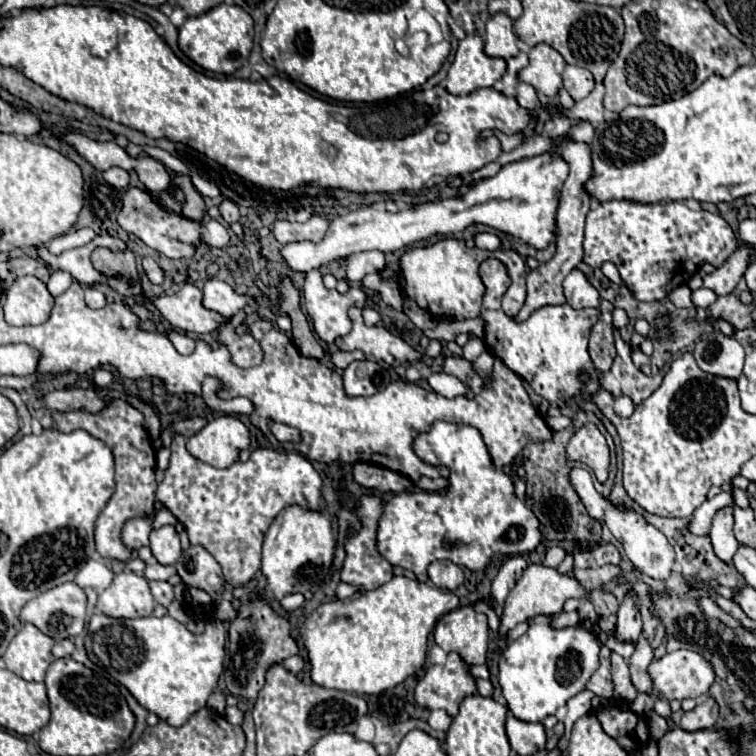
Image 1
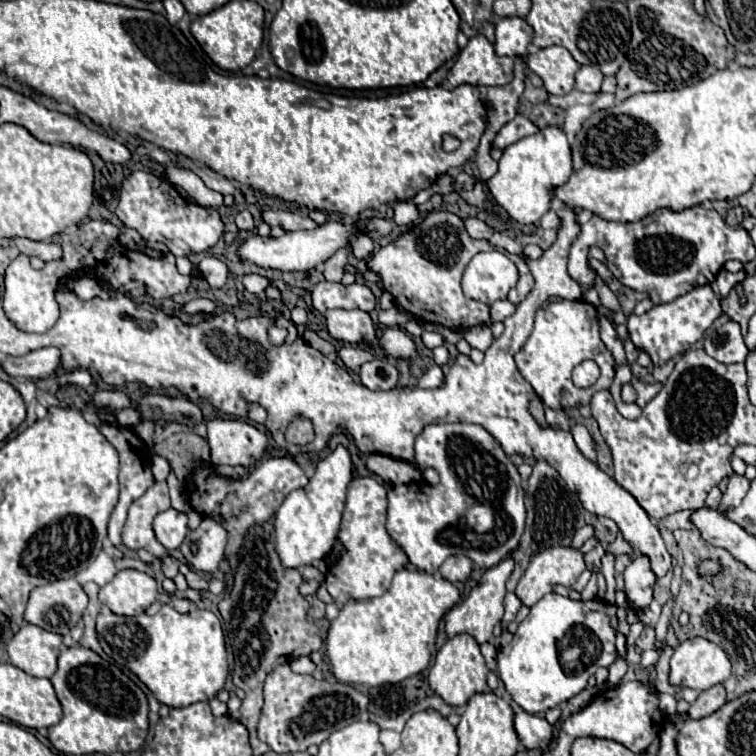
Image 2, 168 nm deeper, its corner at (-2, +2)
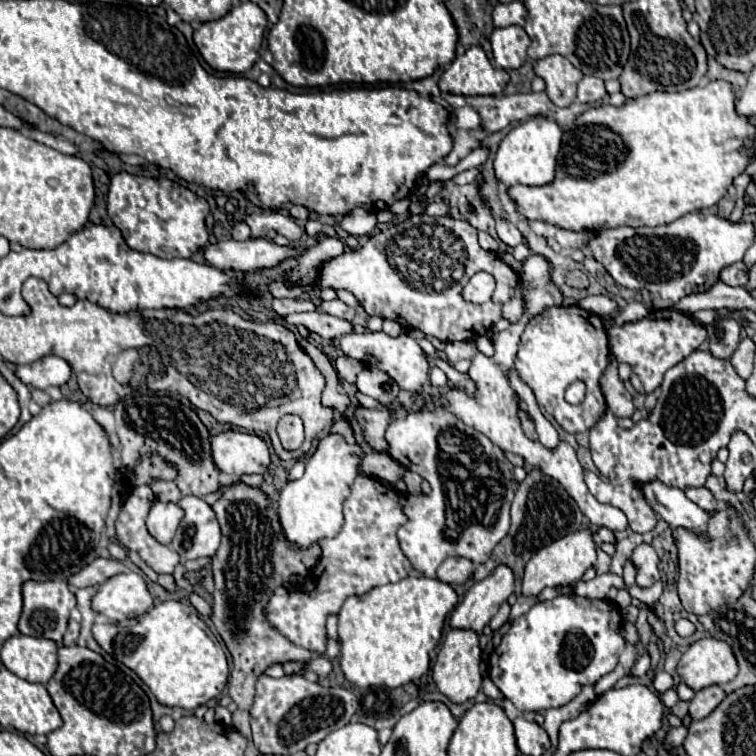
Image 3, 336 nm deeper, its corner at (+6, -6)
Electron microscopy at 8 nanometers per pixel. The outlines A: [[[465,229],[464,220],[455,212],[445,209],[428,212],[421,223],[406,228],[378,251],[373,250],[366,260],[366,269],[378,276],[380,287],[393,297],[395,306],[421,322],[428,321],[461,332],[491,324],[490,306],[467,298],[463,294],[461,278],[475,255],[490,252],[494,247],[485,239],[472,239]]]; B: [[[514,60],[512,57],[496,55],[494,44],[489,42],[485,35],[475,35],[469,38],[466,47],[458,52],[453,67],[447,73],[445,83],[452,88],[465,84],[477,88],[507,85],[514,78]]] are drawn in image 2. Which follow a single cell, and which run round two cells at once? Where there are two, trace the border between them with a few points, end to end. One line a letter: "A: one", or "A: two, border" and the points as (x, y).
A: one
B: one

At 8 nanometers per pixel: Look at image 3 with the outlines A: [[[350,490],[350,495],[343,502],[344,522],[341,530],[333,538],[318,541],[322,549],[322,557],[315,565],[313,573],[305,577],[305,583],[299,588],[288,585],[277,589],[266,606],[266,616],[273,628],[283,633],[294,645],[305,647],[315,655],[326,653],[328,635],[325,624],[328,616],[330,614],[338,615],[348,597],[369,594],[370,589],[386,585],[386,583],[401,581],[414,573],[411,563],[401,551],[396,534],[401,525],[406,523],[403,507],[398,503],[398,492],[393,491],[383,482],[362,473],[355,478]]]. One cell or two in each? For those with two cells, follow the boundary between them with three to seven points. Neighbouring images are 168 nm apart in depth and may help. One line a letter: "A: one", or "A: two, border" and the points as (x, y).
A: one

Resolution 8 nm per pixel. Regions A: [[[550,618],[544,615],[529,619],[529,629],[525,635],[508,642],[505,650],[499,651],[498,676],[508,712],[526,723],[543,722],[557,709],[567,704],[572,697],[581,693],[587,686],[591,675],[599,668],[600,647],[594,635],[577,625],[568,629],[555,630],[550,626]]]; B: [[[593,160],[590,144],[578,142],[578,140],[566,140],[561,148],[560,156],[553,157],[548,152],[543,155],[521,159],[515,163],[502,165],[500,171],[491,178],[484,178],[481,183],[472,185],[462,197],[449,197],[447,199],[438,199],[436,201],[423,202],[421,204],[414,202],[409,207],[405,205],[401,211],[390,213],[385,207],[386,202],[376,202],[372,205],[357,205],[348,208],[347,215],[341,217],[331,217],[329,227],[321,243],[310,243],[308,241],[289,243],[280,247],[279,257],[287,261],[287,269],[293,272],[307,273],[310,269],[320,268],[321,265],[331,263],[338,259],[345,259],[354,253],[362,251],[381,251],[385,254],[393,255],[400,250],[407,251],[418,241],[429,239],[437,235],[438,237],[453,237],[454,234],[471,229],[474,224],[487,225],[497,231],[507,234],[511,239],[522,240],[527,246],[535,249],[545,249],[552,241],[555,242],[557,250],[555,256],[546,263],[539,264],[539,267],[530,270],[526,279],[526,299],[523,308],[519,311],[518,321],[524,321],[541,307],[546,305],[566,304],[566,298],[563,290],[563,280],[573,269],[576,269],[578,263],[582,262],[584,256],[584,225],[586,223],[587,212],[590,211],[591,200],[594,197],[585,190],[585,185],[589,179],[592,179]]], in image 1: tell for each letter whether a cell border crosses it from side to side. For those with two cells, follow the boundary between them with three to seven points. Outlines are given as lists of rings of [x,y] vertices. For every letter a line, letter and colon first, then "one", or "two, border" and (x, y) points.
A: one
B: two, border (560, 155), (568, 167), (568, 174), (558, 199), (554, 240)

